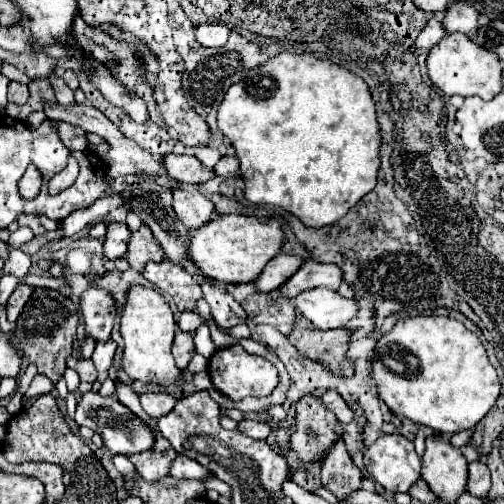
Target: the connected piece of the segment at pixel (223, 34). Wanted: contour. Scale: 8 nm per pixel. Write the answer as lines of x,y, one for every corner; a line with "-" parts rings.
206,21
196,27
196,39
204,47
224,47
230,37
230,29
224,23

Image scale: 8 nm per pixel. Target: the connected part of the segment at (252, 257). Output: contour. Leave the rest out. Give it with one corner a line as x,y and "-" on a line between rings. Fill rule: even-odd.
220,215
212,223
202,229
190,231
190,247
188,255
194,265
212,281
220,281
224,285
252,283
258,279
262,269
270,259
278,255
284,243
282,223
278,219
268,217
246,217
246,215

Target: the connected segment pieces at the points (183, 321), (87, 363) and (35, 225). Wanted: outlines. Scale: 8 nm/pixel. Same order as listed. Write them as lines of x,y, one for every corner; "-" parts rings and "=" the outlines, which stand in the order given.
184,311
182,315
180,315
180,321
178,321
178,327
182,329
182,331
188,331
188,333
194,333
196,329
198,329
198,325
202,323
204,319
196,313
196,311
=
73,356
66,359
67,367
76,370
81,382
93,383
97,379
97,370
91,359
76,360
=
20,215
18,217
18,223
20,225
28,225
36,235
42,235
44,233
44,227
40,225
40,219
36,215

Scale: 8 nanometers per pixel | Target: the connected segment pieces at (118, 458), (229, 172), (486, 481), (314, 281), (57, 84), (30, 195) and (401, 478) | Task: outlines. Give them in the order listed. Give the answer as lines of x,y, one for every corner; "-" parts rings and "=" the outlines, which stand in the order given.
112,455
112,459
114,459
114,465
116,465
116,469
126,477
126,475
132,475
136,469
134,469
134,465
130,463
130,459
126,457
126,455
=
226,155
226,157
222,157
222,159
216,163
214,171
216,171
216,175
220,175
220,177
226,179
226,177
234,177
236,171
238,171
238,167
240,167
238,157
236,157
236,155
=
474,461
468,465
468,483
466,491
472,493
474,497
486,499
490,491
490,471
482,461
=
308,259
290,279
280,287
284,297
294,299
298,293
314,289
314,287
330,287
338,289
342,283
342,269
332,263
318,263
=
52,71
50,77
48,77
48,81
50,81
50,85
52,85
52,89
54,89
54,95
56,95
56,101
58,101
60,105
68,107
68,105
74,103
74,93
72,93
72,89
64,83
62,77
56,77
54,71
=
35,165
27,168
25,174
20,179
19,192
24,199
33,199
38,195
42,185
42,175
=
382,433
364,453
364,465
368,473
374,477
374,481
392,493
408,491
408,487
414,485
416,479
420,477
420,457
414,451
414,443
402,437
400,433
392,433
392,435

